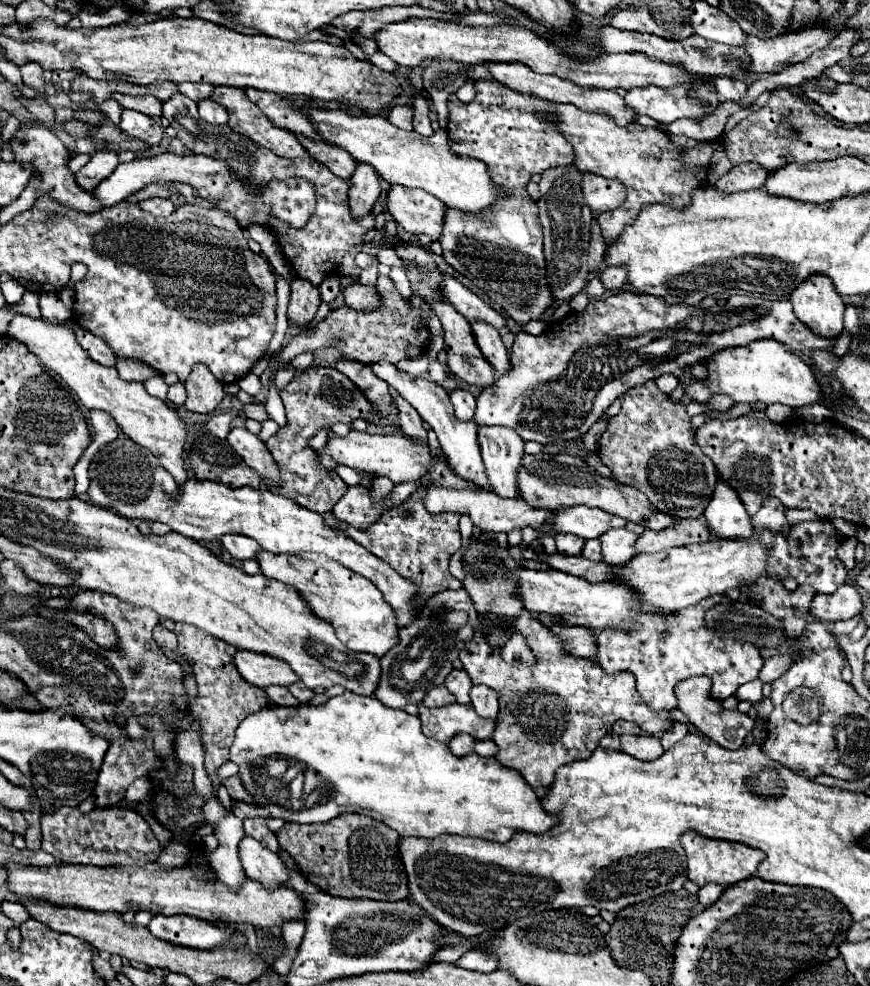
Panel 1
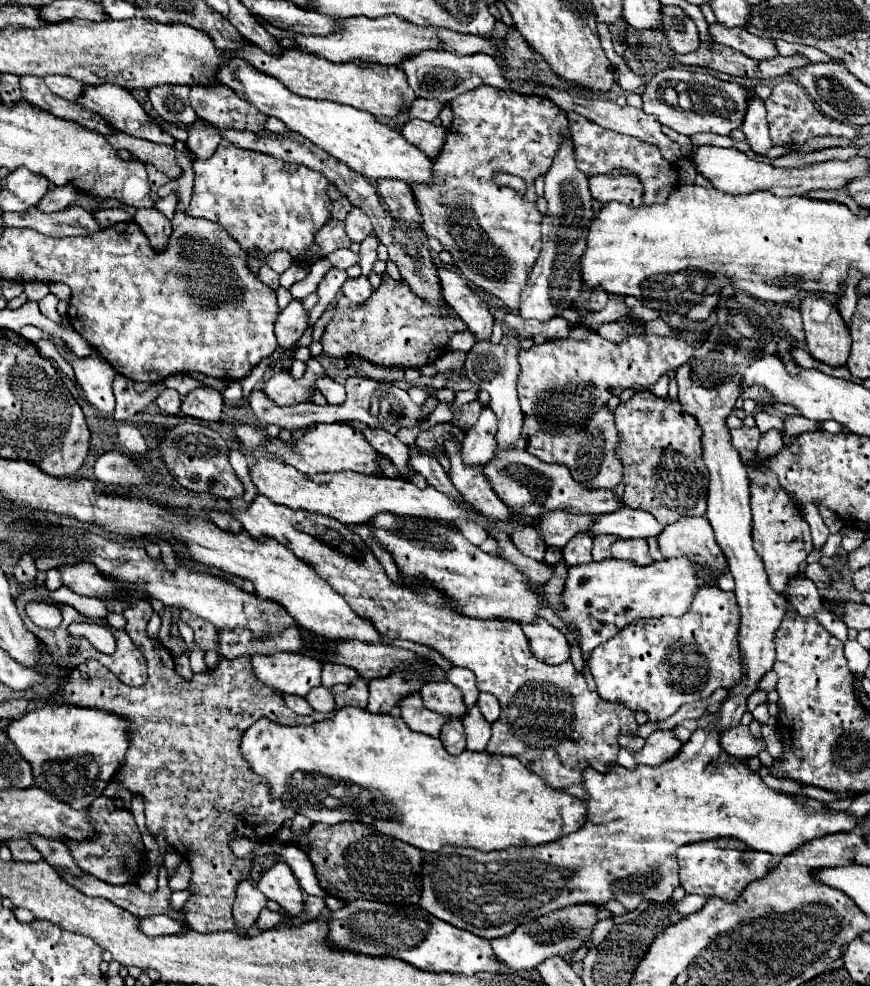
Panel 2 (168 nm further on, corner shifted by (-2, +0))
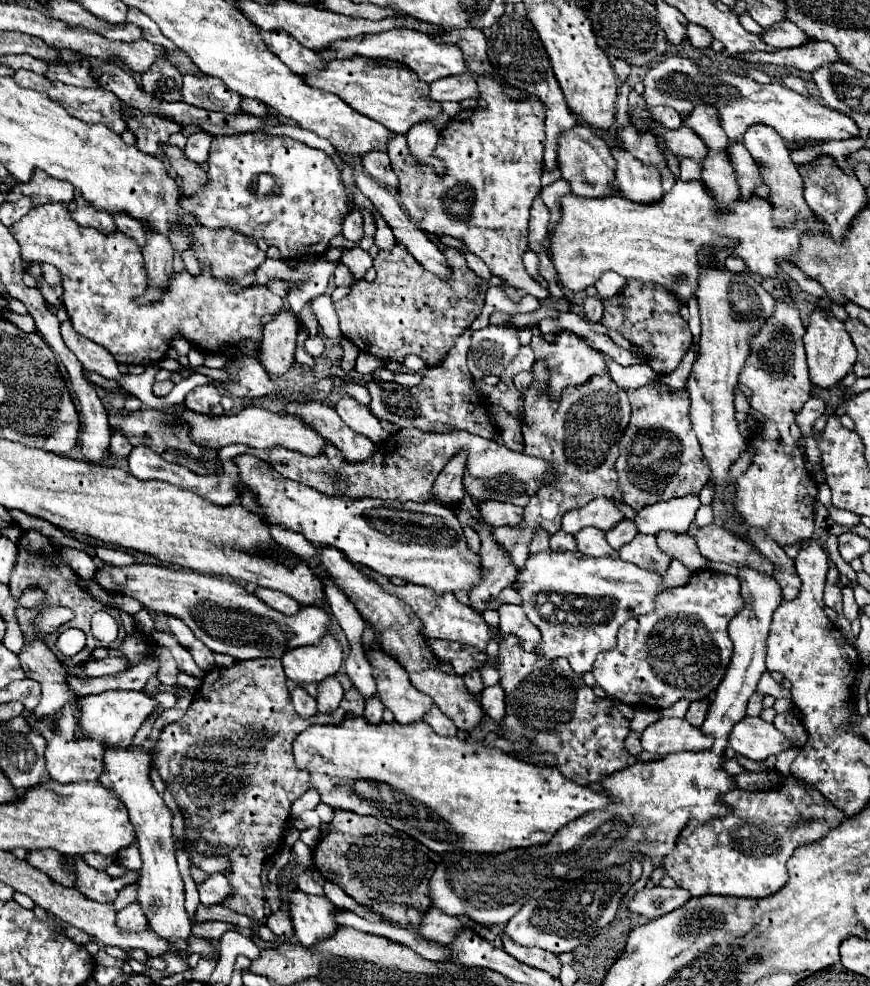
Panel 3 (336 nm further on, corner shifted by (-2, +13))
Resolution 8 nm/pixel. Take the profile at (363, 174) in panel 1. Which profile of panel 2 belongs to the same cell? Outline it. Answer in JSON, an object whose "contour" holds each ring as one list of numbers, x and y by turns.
{"contour":[[351,207,347,219,345,219,345,231,349,235,351,241,355,243,361,243,369,233,371,233,371,221,369,217,363,213,363,209,359,207]]}

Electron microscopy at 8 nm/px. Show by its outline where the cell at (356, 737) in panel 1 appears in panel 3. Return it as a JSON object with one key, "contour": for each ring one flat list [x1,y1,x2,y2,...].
{"contour":[[347,716,339,726,311,726,301,732,293,742,293,756,299,768,309,770,311,786,319,792,321,802,355,814,385,816,393,828,409,834,437,854,501,854,515,848,543,846,567,822,615,802,605,792,595,792,589,786,567,780,557,768,539,770,497,748,463,742,455,736,439,736,425,722,405,726,381,722,379,726,371,726,361,716]]}

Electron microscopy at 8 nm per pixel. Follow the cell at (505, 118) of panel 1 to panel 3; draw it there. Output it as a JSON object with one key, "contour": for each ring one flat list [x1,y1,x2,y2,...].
{"contour":[[477,76,481,98,487,100,487,108,473,108,461,110,445,128,445,136,439,138,435,148,435,158,443,160,445,174,437,176,433,166,415,166,411,152,407,150,405,136,393,134,387,142,387,154,391,160,391,168,399,178,399,196,415,220,415,224,425,234,437,236,455,236,459,238,469,252,479,256,489,270,505,280,505,284,513,288,521,288,527,294,535,296,537,300,547,300,549,290,541,288,525,270,521,256,527,250,527,222,529,222,529,208,533,198,541,192,541,172,543,172,543,146,545,146,545,114,543,102,531,96,527,102,511,102,501,92,501,80,491,76]]}

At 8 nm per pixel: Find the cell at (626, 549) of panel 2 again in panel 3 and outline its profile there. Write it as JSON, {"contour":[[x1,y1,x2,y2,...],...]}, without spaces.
{"contour":[[637,534,637,538,633,538,631,544,623,546,619,550,619,558,625,562,631,562,643,570,657,572,657,574,665,574,669,564,673,562,673,558,657,546,655,536,649,536,649,534,647,536]]}

